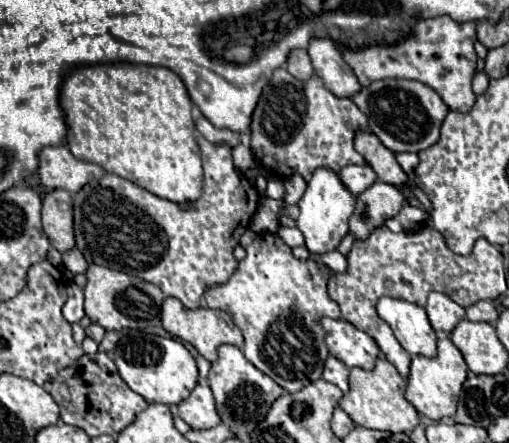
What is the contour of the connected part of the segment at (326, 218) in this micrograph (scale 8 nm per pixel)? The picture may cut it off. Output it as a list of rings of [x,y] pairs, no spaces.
[[[318,168],[308,182],[308,188],[304,196],[298,202],[300,206],[300,218],[298,218],[298,228],[302,230],[306,238],[306,248],[312,254],[322,254],[328,250],[336,250],[338,242],[344,238],[348,232],[348,220],[354,214],[356,208],[356,196],[342,184],[340,174],[332,168]]]

